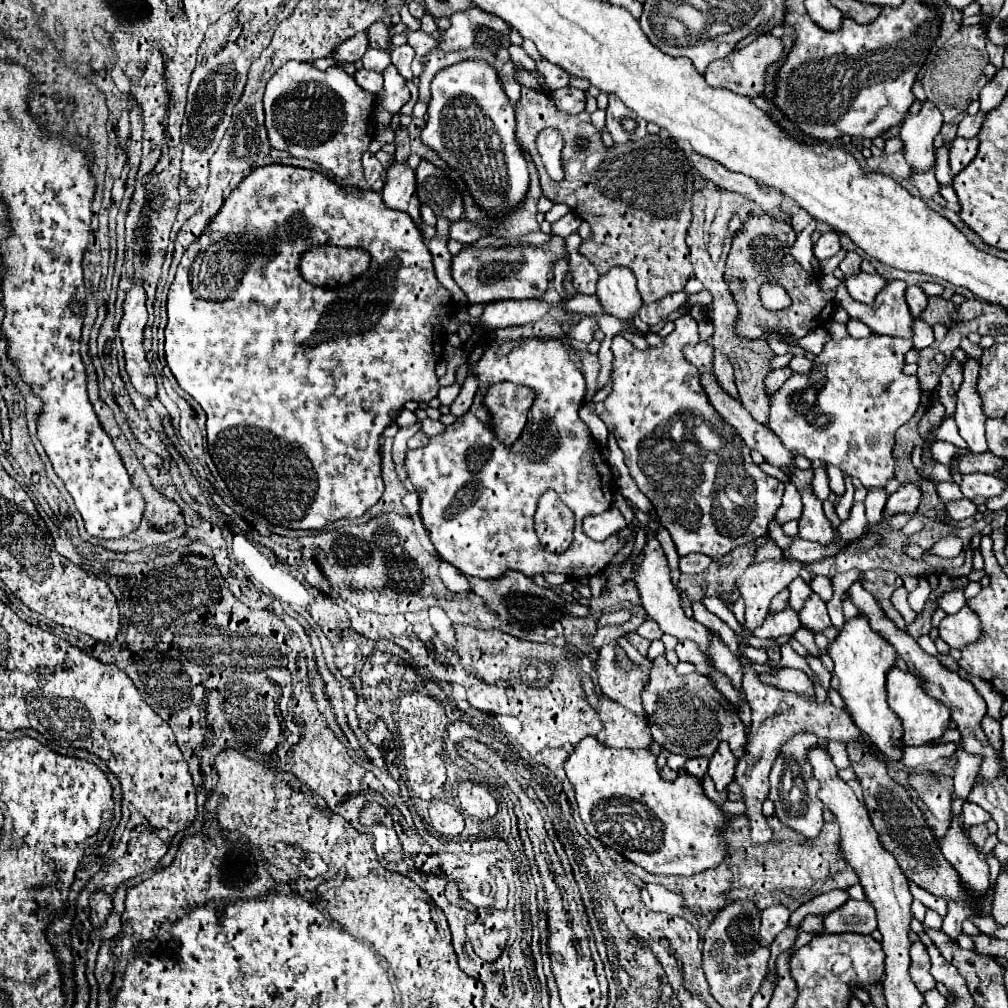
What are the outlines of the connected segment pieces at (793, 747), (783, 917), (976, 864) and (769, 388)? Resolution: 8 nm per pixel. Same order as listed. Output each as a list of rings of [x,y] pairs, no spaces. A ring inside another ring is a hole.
[[[802,732],[802,734],[796,734],[794,738],[790,738],[780,754],[776,756],[774,760],[774,766],[772,766],[772,772],[770,772],[770,792],[768,792],[768,798],[774,802],[774,814],[776,818],[788,826],[790,830],[806,836],[806,838],[816,838],[820,834],[820,830],[824,828],[824,804],[820,802],[818,798],[818,790],[820,790],[820,784],[816,782],[814,774],[812,774],[812,766],[808,764],[806,760],[806,750],[816,746],[818,744],[818,738],[814,734],[808,734],[808,732]],[[796,788],[798,790],[798,796],[800,796],[800,804],[796,804]]]
[[[770,906],[762,912],[762,926],[760,926],[760,946],[768,948],[774,938],[788,928],[788,916],[790,916],[790,910],[786,906]]]
[[[964,800],[952,802],[952,820],[944,838],[940,840],[940,848],[944,858],[956,868],[964,888],[974,892],[974,896],[984,894],[988,890],[988,864],[986,854],[982,854],[976,844],[970,840],[966,828],[962,826],[962,804]]]
[[[778,368],[778,370],[772,370],[770,374],[768,374],[768,378],[766,378],[766,382],[764,382],[764,388],[766,388],[766,394],[772,398],[772,394],[774,394],[774,390],[778,390],[788,378],[790,378],[790,374],[794,374],[794,370],[792,368]]]

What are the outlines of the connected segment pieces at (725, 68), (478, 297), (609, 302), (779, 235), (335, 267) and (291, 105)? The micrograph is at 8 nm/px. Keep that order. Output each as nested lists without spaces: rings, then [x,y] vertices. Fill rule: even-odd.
[[[770,32],[758,36],[756,40],[752,40],[746,48],[728,54],[722,60],[714,60],[712,66],[706,68],[706,82],[714,88],[726,88],[732,90],[736,94],[744,94],[744,96],[760,96],[764,90],[764,70],[770,62],[778,60],[782,56],[782,40],[772,36]]]
[[[552,236],[548,244],[544,246],[526,246],[526,248],[482,248],[482,250],[472,250],[472,248],[462,248],[458,256],[452,258],[452,278],[456,284],[462,288],[470,304],[486,304],[494,300],[504,300],[504,298],[542,298],[546,292],[548,284],[548,272],[552,270],[552,264],[556,258],[568,256],[564,250],[564,238]]]
[[[614,266],[614,270],[608,270],[608,274],[602,274],[596,294],[604,310],[620,320],[632,320],[642,306],[636,278],[626,266]]]
[[[750,214],[742,230],[732,238],[732,248],[728,252],[726,268],[724,268],[724,282],[728,284],[734,302],[738,306],[736,334],[740,338],[758,340],[764,338],[764,334],[768,334],[778,342],[796,342],[804,338],[812,328],[822,326],[826,318],[830,318],[834,292],[822,292],[818,280],[810,272],[802,270],[798,262],[794,262],[794,258],[790,256],[790,246],[794,244],[794,240],[796,240],[796,232],[790,224],[778,222],[764,214],[762,216]],[[738,280],[744,280],[746,284],[740,286]],[[766,280],[774,280],[782,284],[784,290],[790,294],[792,306],[788,310],[770,314],[768,310],[762,308],[758,298],[758,288]]]
[[[312,246],[300,258],[300,274],[306,282],[324,290],[350,284],[370,266],[370,254],[360,248]]]
[[[286,62],[264,92],[266,130],[270,146],[288,150],[296,158],[308,158],[330,170],[342,186],[358,186],[364,180],[362,154],[376,132],[374,98],[364,92],[340,66],[316,70],[308,62]]]

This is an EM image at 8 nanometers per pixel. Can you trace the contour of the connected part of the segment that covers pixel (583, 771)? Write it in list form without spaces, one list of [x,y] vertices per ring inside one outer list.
[[[592,736],[574,746],[564,770],[576,790],[580,818],[588,834],[600,840],[604,846],[620,852],[630,862],[660,876],[692,876],[708,868],[716,868],[722,862],[726,850],[718,832],[726,822],[726,814],[704,796],[702,780],[686,770],[680,770],[676,782],[664,782],[656,768],[656,756],[650,750],[616,750],[600,744]]]

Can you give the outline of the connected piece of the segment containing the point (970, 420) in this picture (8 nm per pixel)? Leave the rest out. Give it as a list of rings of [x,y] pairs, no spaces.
[[[972,358],[964,364],[964,382],[956,394],[956,426],[960,436],[968,442],[968,450],[984,452],[986,446],[986,430],[984,422],[988,416],[984,414],[984,406],[980,402],[980,394],[976,394],[976,378],[980,364]]]

